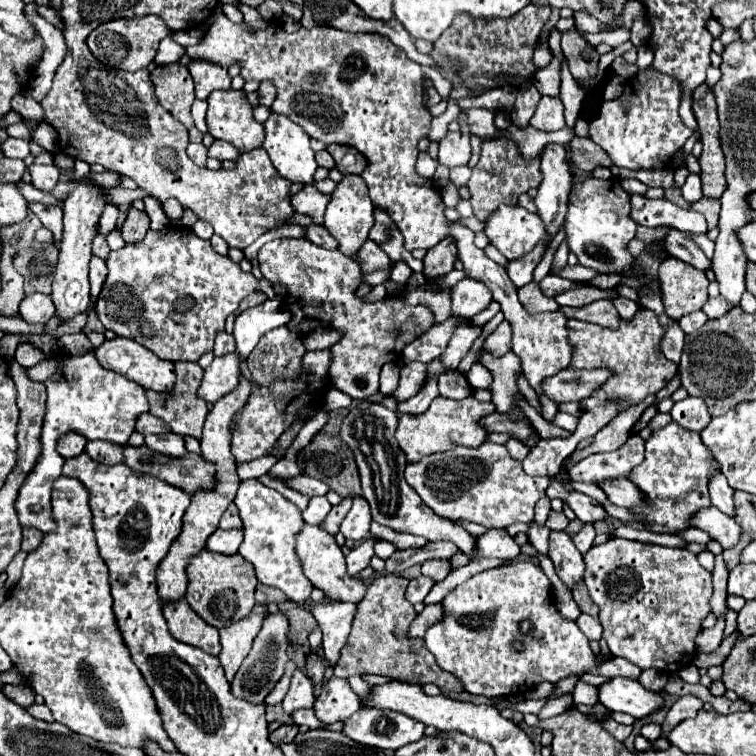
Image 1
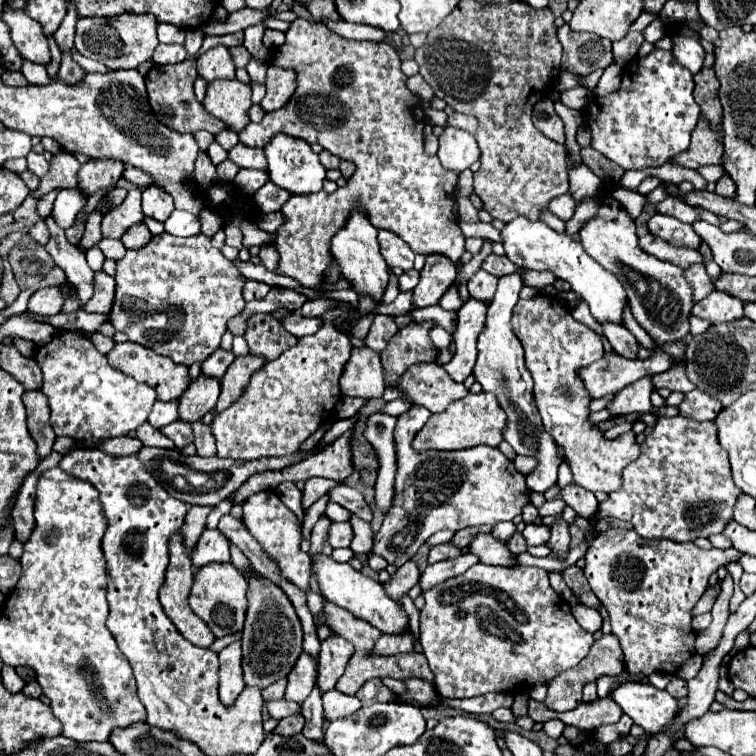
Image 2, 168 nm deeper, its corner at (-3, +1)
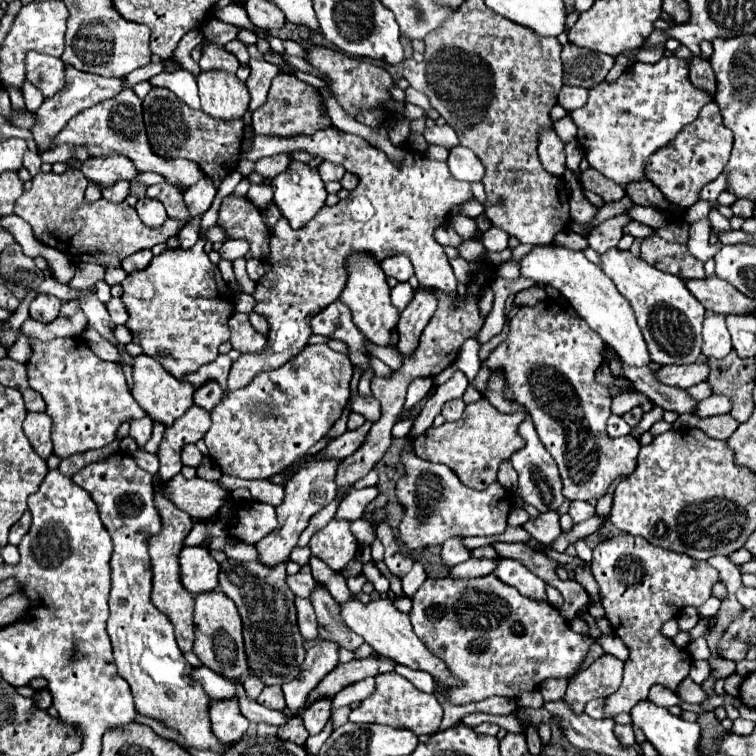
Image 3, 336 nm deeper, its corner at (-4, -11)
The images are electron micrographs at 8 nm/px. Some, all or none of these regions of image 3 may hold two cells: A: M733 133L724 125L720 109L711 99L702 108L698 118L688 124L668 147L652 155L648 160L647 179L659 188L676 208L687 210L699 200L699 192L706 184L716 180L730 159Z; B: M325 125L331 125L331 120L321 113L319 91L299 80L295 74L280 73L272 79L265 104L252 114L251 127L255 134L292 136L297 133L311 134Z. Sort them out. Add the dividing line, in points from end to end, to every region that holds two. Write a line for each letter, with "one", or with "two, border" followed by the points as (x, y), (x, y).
A: one
B: one

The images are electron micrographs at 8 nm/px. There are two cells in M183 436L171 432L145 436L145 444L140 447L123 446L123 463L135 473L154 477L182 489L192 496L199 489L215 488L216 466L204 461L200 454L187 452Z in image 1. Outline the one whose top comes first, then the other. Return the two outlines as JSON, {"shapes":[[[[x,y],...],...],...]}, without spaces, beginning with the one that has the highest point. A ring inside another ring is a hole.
{"shapes":[[[[171,432],[145,436],[145,444],[155,453],[167,457],[184,457],[187,452],[183,436]]],[[[126,444],[123,446],[123,463],[135,473],[153,475],[165,483],[182,489],[190,496],[199,489],[215,488],[216,466],[204,461],[200,454],[194,452],[186,452],[184,457],[167,457],[161,453],[155,453],[146,444],[140,445],[140,447]]]]}

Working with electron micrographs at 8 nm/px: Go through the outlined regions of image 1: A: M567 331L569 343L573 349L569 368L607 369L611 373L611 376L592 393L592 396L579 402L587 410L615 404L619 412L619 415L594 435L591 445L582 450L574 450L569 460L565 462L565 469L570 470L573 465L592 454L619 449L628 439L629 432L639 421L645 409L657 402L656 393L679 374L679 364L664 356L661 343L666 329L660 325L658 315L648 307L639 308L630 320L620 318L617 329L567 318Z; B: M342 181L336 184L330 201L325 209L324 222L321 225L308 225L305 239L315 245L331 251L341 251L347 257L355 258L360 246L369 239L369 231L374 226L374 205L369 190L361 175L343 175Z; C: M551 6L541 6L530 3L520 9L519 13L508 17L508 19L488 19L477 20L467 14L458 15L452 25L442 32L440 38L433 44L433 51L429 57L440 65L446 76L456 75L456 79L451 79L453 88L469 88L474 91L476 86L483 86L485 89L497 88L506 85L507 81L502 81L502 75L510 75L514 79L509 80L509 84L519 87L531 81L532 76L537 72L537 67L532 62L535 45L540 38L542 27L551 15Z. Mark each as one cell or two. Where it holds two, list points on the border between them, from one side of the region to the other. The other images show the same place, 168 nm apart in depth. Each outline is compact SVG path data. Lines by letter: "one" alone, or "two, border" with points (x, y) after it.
A: two, border (654, 396), (646, 396), (638, 404), (632, 405), (619, 413)
B: two, border (323, 223), (323, 226), (336, 241), (339, 249)
C: one

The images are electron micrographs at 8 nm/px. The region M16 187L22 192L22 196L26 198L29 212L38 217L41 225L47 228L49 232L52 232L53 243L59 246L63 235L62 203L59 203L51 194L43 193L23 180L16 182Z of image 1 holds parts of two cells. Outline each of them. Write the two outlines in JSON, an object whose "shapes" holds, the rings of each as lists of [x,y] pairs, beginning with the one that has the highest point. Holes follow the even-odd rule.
{"shapes":[[[[23,180],[16,182],[16,187],[22,192],[22,196],[26,198],[27,202],[45,203],[45,205],[57,205],[59,201],[51,194],[43,193],[35,189],[30,183],[25,183]]],[[[28,202],[29,212],[38,219],[41,225],[52,232],[53,243],[59,246],[63,235],[63,209],[62,203],[57,205],[45,205],[45,203]]]]}

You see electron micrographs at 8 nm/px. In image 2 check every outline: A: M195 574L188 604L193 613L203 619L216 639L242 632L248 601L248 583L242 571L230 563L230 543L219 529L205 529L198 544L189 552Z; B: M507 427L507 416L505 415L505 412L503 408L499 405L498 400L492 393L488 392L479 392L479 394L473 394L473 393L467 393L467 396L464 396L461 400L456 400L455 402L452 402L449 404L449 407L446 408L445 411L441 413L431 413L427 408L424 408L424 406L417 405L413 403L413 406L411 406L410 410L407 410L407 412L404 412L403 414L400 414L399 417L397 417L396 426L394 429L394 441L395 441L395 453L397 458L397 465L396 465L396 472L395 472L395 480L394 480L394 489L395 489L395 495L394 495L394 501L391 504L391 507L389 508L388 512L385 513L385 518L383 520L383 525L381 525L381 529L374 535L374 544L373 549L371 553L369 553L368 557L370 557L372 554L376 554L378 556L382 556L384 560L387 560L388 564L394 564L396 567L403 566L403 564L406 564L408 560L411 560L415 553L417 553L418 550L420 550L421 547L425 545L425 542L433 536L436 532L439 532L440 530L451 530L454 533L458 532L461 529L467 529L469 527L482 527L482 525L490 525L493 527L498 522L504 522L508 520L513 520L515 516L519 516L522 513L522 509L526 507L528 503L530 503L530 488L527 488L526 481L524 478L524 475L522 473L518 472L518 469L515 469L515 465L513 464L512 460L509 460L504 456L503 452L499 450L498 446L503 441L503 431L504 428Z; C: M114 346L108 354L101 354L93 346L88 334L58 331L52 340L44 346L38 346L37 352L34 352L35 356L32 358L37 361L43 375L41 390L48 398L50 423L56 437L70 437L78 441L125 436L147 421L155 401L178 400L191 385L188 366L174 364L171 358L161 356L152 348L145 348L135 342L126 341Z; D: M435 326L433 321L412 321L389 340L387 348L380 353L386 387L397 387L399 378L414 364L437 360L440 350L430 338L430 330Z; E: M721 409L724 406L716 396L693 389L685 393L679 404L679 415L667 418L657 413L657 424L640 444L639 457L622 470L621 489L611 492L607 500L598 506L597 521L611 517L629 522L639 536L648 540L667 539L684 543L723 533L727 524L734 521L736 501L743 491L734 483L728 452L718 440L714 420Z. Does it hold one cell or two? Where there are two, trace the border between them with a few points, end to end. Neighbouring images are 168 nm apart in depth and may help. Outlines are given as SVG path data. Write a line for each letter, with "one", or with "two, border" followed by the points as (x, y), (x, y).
A: two, border (229, 562), (212, 562), (202, 565), (195, 570)
B: two, border (432, 413), (412, 439), (411, 445), (417, 451), (464, 449), (479, 444), (497, 447)
C: two, border (106, 355), (106, 358), (115, 367), (137, 381), (146, 383), (155, 393), (156, 400)
D: one
E: two, border (679, 415), (698, 420), (711, 419), (713, 421)

